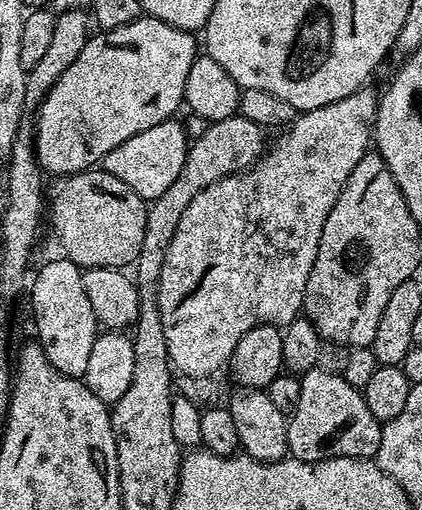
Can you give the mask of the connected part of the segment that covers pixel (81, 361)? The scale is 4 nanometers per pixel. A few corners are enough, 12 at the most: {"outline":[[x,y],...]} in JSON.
{"outline":[[59,259],[33,274],[37,344],[81,378],[100,332],[83,270]]}

